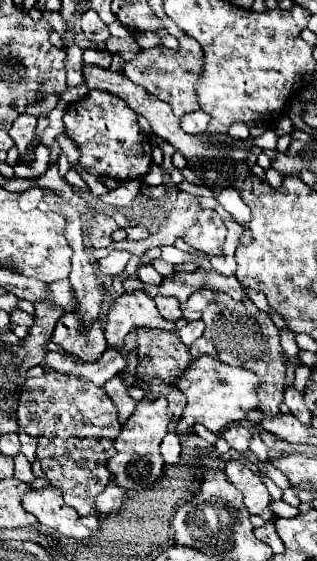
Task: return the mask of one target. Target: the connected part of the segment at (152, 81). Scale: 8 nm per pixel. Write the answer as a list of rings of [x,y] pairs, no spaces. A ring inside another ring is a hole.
[[[187,35],[179,39],[177,51],[171,51],[165,47],[143,49],[133,61],[129,61],[123,67],[123,73],[133,83],[145,87],[149,93],[153,93],[161,101],[169,103],[177,117],[183,117],[185,113],[199,109],[199,101],[195,97],[195,81],[199,81],[199,77],[203,75],[203,49],[195,39],[191,39]]]

